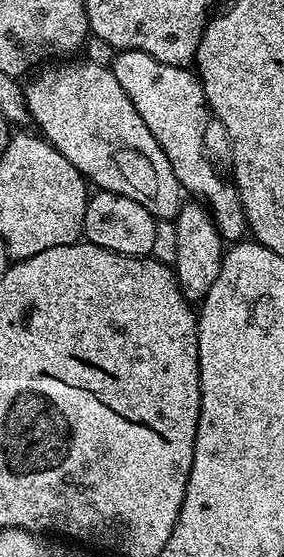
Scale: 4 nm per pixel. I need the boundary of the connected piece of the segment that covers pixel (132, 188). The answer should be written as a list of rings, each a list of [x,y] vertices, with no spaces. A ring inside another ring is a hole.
[[[69,60],[66,66],[53,66],[50,70],[45,70],[30,86],[24,87],[25,103],[29,105],[29,117],[33,124],[37,124],[40,137],[60,152],[63,156],[67,156],[67,160],[71,160],[71,164],[75,164],[75,168],[90,183],[94,182],[97,190],[110,190],[116,194],[123,196],[131,196],[131,200],[139,200],[139,204],[143,204],[143,208],[147,208],[147,212],[151,212],[153,217],[158,220],[176,219],[177,213],[181,211],[183,205],[183,191],[179,180],[175,176],[175,172],[171,168],[171,164],[167,160],[167,156],[163,152],[163,148],[159,148],[159,144],[155,140],[155,136],[151,136],[151,128],[147,128],[147,124],[143,124],[143,116],[139,116],[139,112],[135,112],[135,104],[131,104],[131,100],[127,96],[127,92],[123,92],[123,88],[119,84],[119,80],[115,80],[112,69],[108,66],[100,66],[88,60],[80,60],[81,62],[73,62],[77,60]]]

